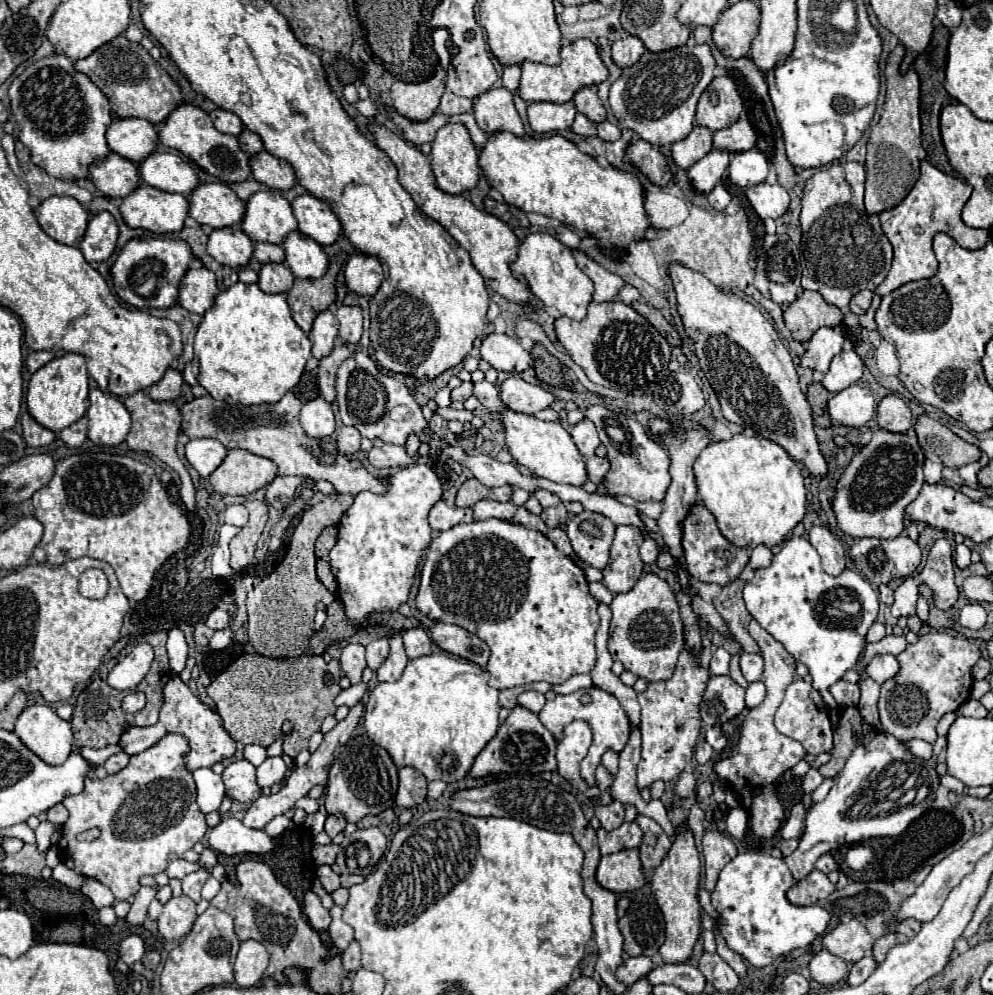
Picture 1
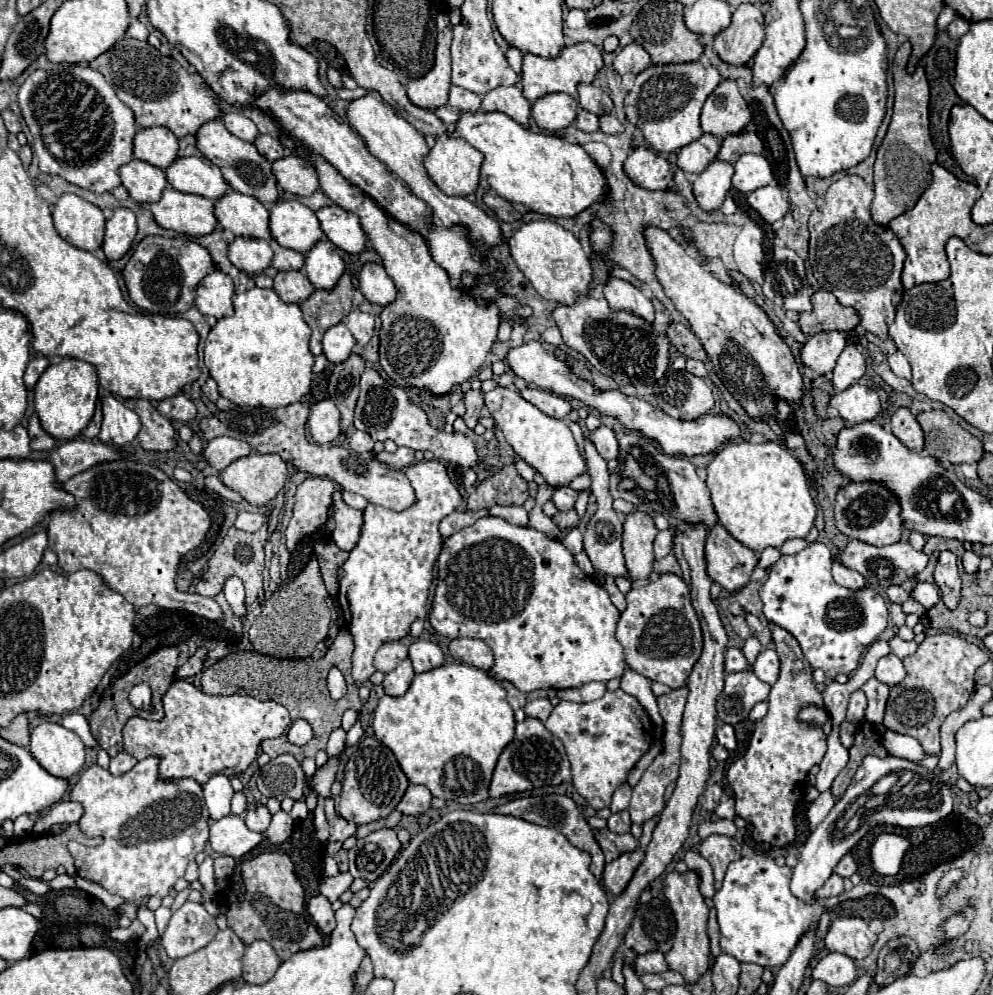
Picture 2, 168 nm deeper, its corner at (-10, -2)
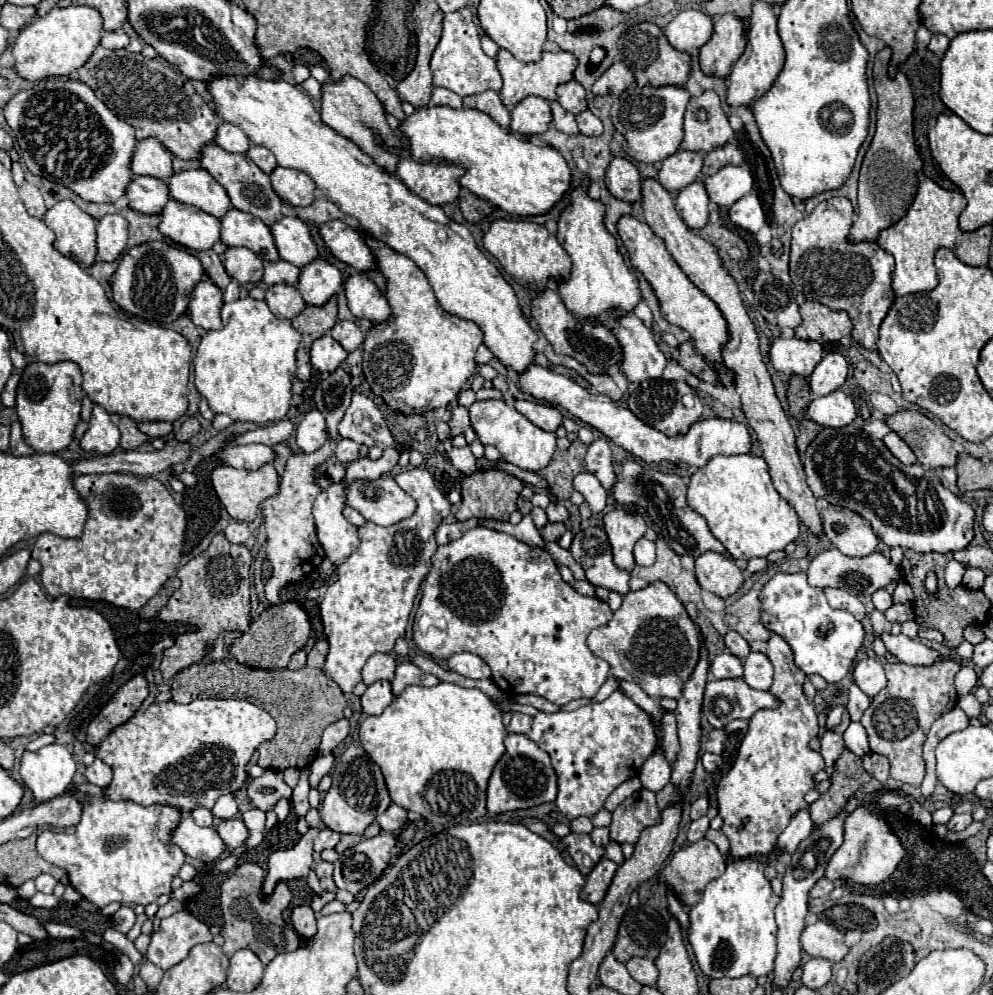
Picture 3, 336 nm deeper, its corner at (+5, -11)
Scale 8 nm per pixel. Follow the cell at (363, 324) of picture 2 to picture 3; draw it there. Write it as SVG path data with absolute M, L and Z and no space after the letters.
M337 321L335 327L331 329L331 337L335 341L339 341L349 353L355 351L357 347L361 347L361 343L365 341L363 331L353 321Z

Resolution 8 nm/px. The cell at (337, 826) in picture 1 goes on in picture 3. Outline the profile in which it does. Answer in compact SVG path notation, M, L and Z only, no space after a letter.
M321 829L319 831L319 835L315 837L315 853L319 855L323 849L329 849L329 847L335 847L337 843L339 843L339 839L341 839L341 833L335 833L335 831L331 831L331 829Z

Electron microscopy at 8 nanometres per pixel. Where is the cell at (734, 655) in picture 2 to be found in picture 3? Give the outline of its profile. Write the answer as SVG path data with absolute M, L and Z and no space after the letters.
M721 653L713 659L711 675L715 679L727 679L727 677L741 677L743 675L743 663L733 653Z

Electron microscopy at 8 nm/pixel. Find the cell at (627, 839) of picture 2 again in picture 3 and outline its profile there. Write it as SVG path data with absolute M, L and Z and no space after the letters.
M569 833L567 837L561 839L561 843L565 845L569 857L573 859L573 865L579 869L581 875L589 875L591 869L599 863L599 859L603 857L603 849L593 845L589 835L577 835L577 833Z

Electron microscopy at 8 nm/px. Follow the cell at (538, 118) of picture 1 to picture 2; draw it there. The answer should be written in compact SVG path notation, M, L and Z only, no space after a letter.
M548 94L532 106L532 118L536 120L540 130L548 132L558 132L568 128L578 114L580 106L578 100L574 100L568 94Z

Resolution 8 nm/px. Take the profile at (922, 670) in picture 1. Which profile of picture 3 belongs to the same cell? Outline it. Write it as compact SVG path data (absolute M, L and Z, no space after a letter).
M943 657L943 661L931 667L913 667L905 663L885 665L887 687L871 699L869 709L863 713L861 725L867 731L871 751L889 759L889 775L893 779L917 787L921 785L925 777L925 761L921 757L921 749L933 721L957 705L953 677L959 669L961 667L949 657Z

